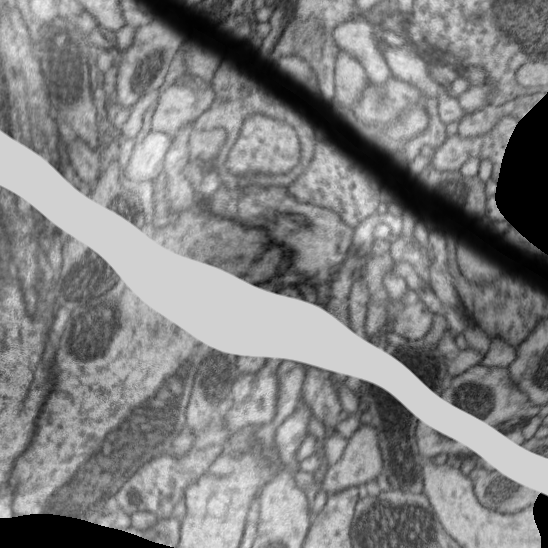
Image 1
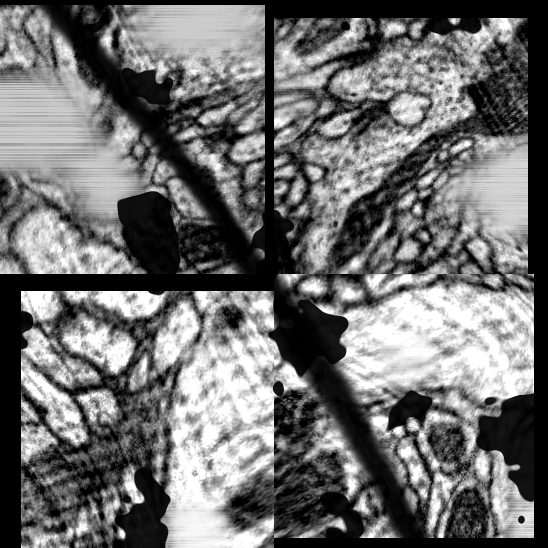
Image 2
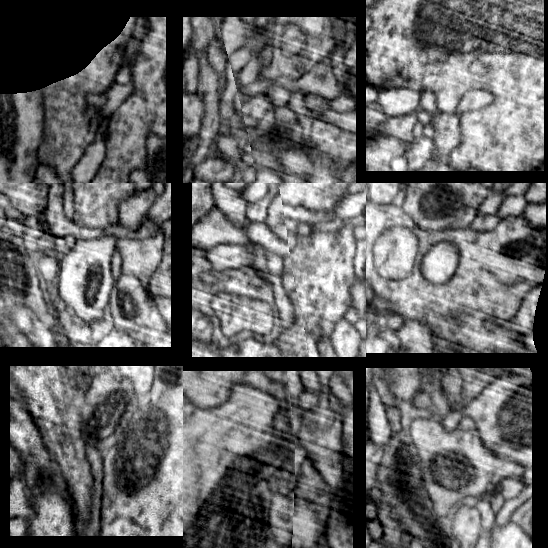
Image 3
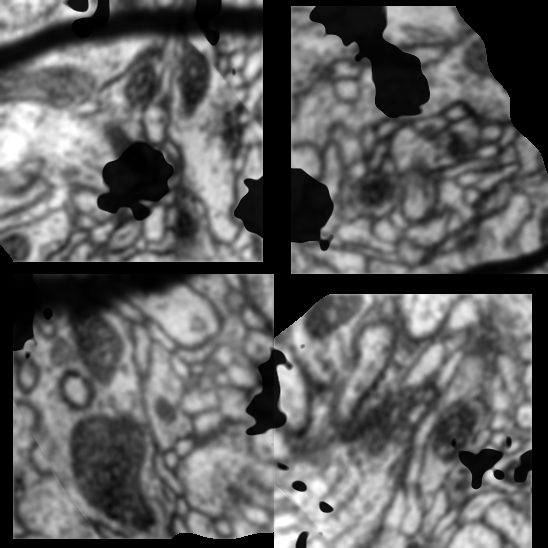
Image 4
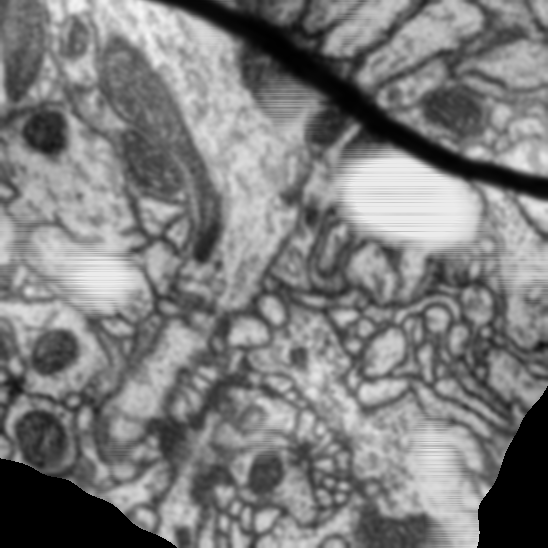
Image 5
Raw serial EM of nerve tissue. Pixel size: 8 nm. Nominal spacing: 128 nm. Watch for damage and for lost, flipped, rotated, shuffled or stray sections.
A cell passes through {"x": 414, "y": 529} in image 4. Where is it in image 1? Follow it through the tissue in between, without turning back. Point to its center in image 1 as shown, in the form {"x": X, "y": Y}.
{"x": 85, "y": 162}

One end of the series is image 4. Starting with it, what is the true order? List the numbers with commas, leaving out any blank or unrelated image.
4, 1, 3, 5, 2

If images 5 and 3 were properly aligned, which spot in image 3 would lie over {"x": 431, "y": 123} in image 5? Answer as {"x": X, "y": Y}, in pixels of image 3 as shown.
{"x": 19, "y": 274}

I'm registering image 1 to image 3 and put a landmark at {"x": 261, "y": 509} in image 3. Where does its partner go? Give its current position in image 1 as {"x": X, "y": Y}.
{"x": 225, "y": 382}

